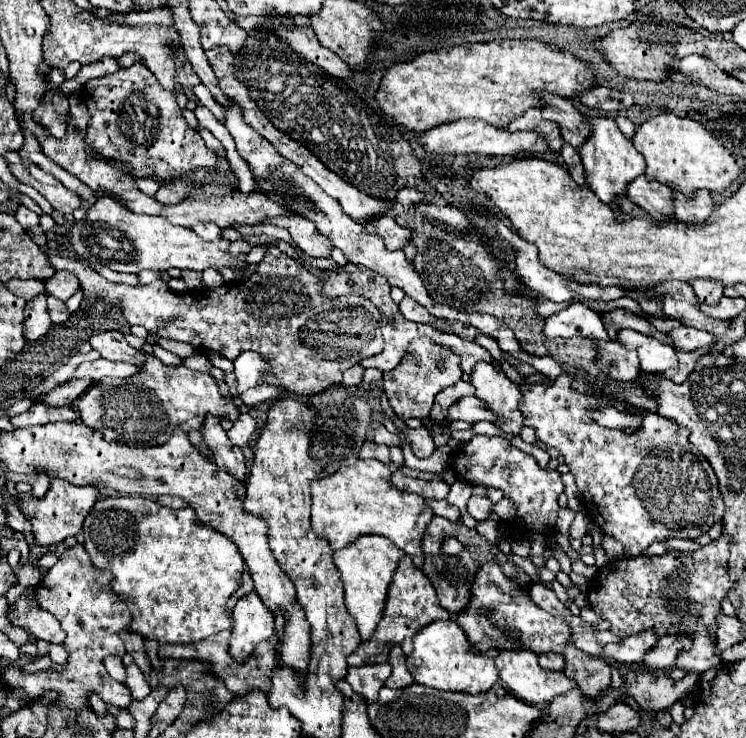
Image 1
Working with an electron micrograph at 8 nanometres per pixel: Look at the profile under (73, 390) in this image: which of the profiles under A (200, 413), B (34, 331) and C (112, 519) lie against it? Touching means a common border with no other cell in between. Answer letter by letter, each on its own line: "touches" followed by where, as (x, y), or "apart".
A: touches (83, 393)
B: apart
C: apart

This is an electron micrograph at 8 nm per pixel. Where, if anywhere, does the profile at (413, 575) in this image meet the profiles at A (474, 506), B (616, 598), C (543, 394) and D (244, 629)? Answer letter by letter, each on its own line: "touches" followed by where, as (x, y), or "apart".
A: apart
B: apart
C: apart
D: apart

